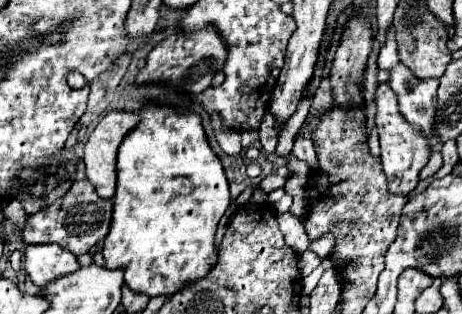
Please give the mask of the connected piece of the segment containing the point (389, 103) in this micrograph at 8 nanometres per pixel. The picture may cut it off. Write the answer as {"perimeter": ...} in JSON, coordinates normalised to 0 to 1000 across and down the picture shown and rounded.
{"perimeter":[[[827,264],[818,277],[814,341],[818,341],[814,404],[818,404],[818,424],[823,424],[823,468],[827,468],[823,506],[827,506],[827,525],[831,525],[840,596],[857,621],[883,621],[887,608],[900,602],[900,589],[909,576],[909,545],[935,494],[931,449],[922,443],[922,430],[913,430],[913,417],[905,417],[905,404],[896,404],[892,392],[879,392],[870,379],[870,360],[861,354],[861,315],[857,315],[857,303],[844,283],[840,264]]]}

